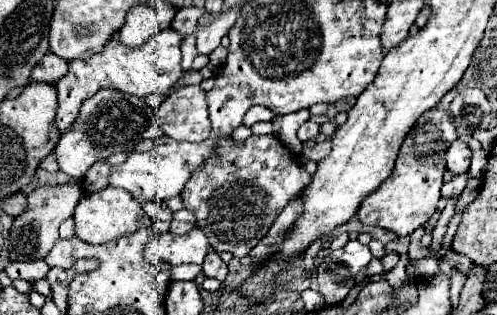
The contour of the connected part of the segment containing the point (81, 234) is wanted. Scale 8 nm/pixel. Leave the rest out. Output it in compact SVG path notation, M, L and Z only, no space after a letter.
M106 186L100 192L84 196L76 206L74 220L76 220L76 236L88 244L114 242L116 238L122 238L124 234L134 234L136 230L148 228L152 224L152 220L144 214L142 206L132 198L132 194L116 186Z

